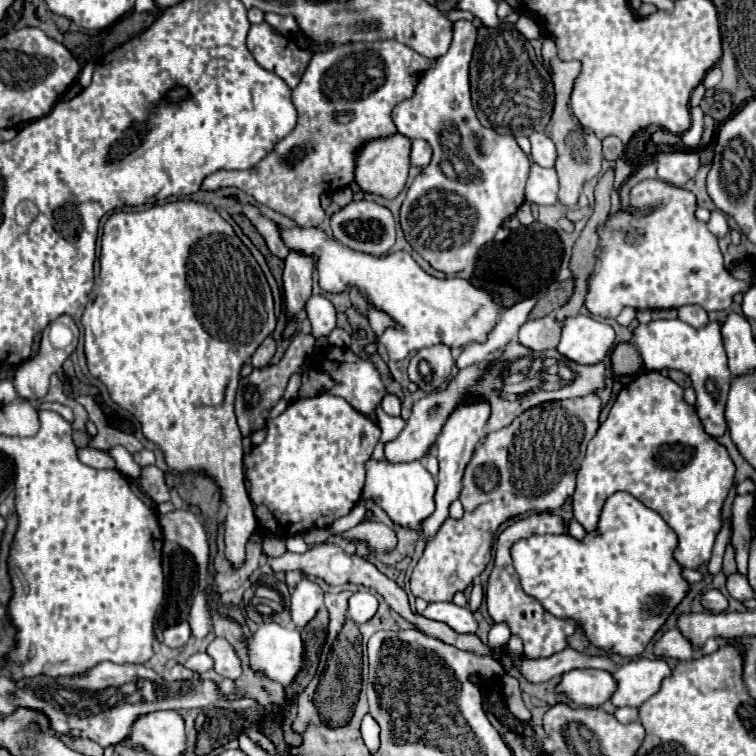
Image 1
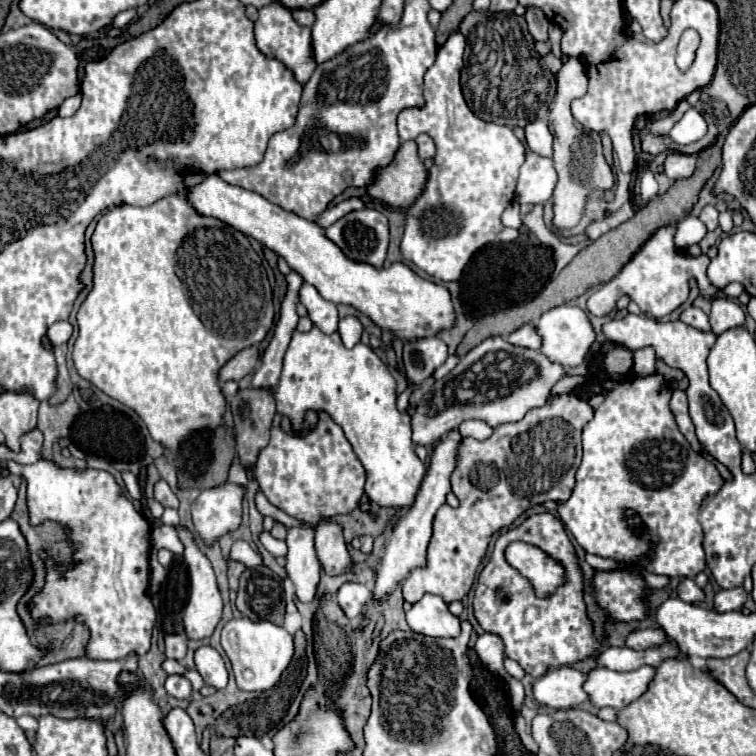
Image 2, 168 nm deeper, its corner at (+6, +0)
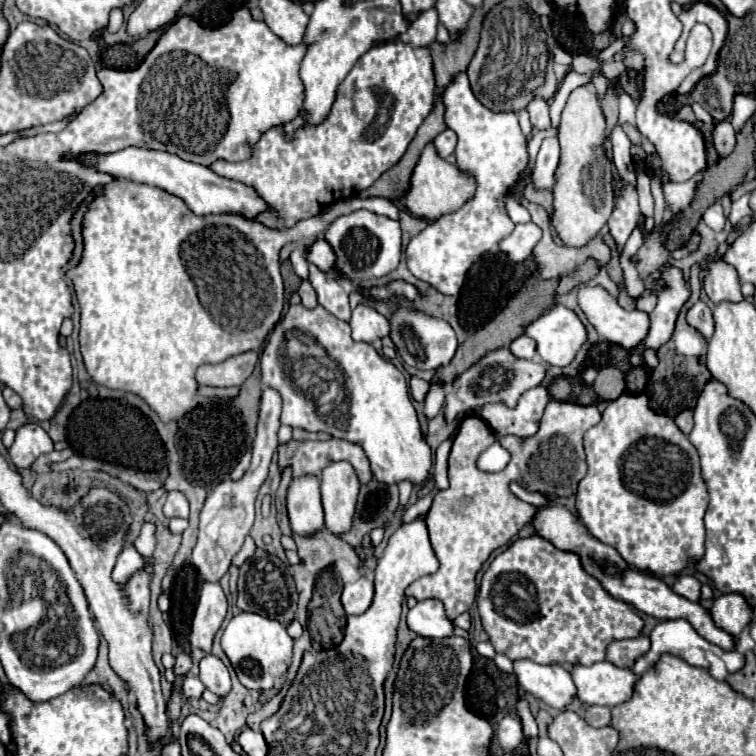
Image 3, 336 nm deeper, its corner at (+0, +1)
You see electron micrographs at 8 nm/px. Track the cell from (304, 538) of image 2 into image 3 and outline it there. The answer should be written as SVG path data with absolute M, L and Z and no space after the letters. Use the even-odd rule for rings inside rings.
M314 476L296 478L288 490L288 516L292 532L314 536L324 530L324 510L320 504L320 482Z

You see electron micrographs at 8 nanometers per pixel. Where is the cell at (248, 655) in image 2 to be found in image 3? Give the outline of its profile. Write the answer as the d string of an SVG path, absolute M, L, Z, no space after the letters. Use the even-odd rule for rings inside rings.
M242 612L234 616L222 634L222 650L230 658L238 680L250 690L270 690L274 686L274 682L288 670L292 662L292 646L294 640L286 628L280 622L260 614Z

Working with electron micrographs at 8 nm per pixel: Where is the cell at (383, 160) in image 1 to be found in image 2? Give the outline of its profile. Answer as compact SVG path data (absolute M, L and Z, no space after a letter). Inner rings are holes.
M414 141L400 145L398 155L374 177L368 193L394 209L408 209L422 195L428 181L428 169L418 157Z

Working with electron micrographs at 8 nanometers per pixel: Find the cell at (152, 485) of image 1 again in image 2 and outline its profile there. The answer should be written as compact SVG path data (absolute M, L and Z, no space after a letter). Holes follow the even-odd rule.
M158 481L156 487L154 487L154 497L156 501L162 505L162 507L172 507L172 509L178 509L180 501L178 497L174 495L174 491L170 489L170 485L166 481Z

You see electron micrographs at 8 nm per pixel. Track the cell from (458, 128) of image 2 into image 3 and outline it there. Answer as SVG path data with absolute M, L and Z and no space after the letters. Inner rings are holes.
M466 72L456 74L456 78L444 86L440 98L446 108L444 122L458 136L454 150L456 166L476 182L476 194L464 202L460 210L436 218L418 232L406 248L406 260L416 278L428 282L442 294L456 296L468 268L482 254L494 252L500 240L514 230L514 222L508 218L504 206L504 194L520 182L520 174L528 166L528 140L522 134L514 112L492 112L476 100Z

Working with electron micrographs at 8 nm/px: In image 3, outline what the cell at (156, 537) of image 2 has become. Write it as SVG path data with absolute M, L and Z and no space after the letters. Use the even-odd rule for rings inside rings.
M264 386L262 398L260 398L260 418L258 418L258 432L256 440L252 444L252 464L248 472L240 480L224 480L216 488L212 488L206 494L202 512L200 512L200 532L198 532L198 542L192 550L191 564L198 570L199 576L208 582L218 582L222 574L230 568L232 556L240 550L244 536L250 532L252 522L254 522L254 502L260 486L266 480L268 466L272 460L272 454L276 452L278 446L278 426L280 426L280 408L282 408L282 398L278 390L272 390L270 386Z

